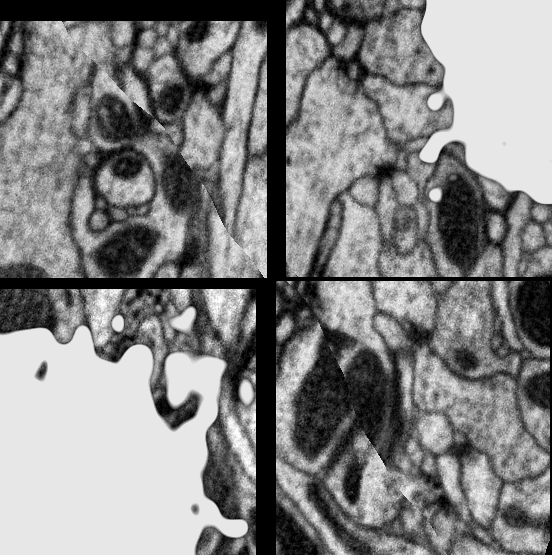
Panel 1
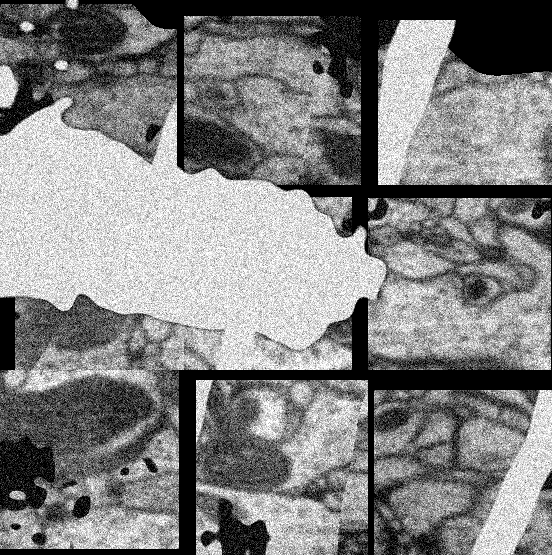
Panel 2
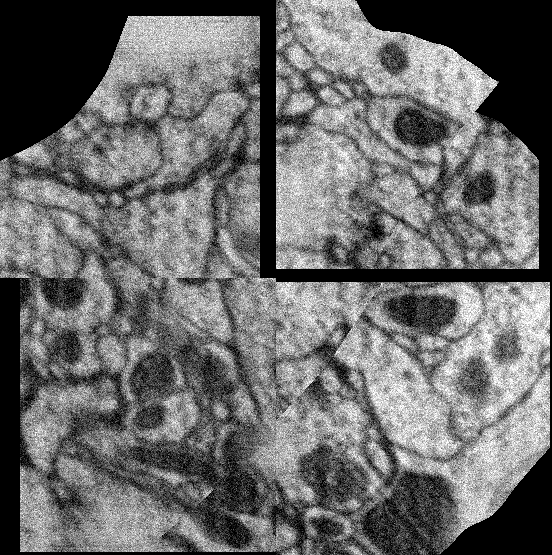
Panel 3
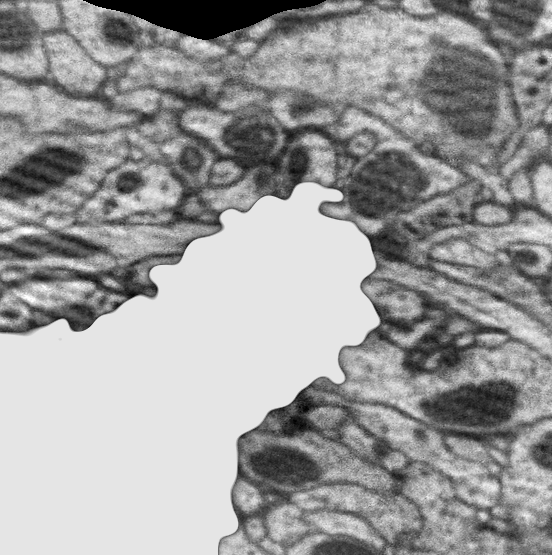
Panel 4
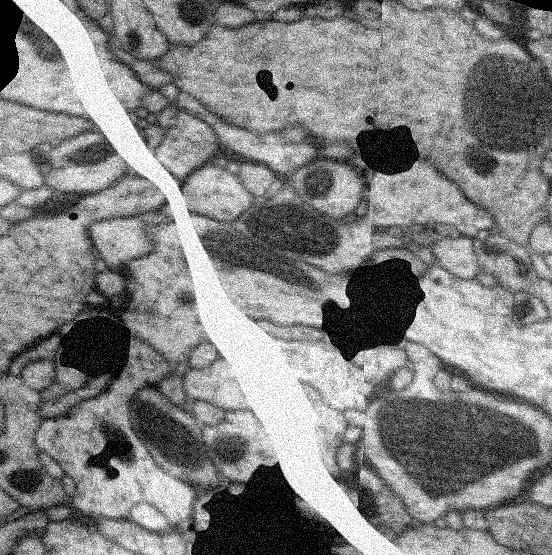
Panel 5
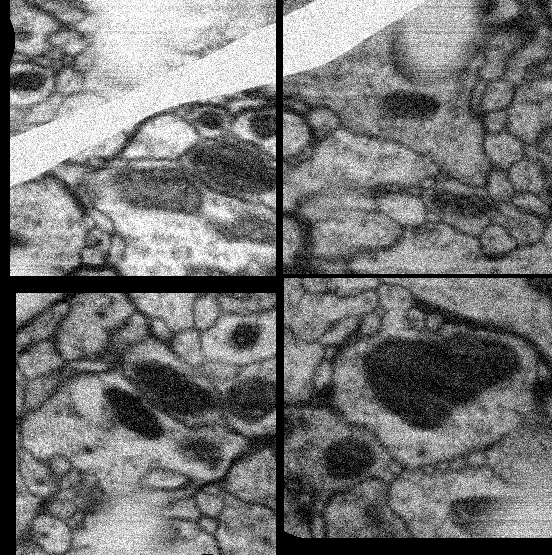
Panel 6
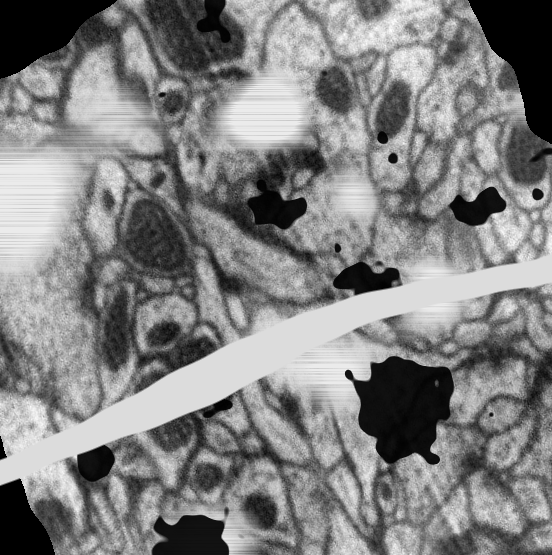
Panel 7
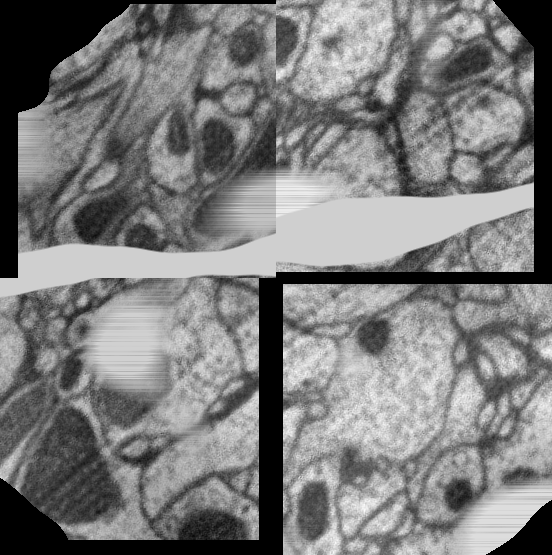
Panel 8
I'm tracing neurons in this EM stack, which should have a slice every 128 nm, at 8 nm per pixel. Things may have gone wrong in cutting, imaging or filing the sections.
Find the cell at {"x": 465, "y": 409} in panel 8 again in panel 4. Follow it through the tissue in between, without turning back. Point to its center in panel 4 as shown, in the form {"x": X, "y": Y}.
{"x": 285, "y": 519}

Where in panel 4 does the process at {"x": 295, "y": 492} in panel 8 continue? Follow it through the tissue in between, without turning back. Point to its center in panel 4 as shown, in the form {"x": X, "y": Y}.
{"x": 473, "y": 484}

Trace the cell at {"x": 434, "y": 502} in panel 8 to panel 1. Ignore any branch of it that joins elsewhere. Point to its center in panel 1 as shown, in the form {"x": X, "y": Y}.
{"x": 539, "y": 307}

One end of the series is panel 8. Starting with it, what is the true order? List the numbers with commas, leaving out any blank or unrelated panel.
8, 3, 7, 4, 1, 2, 5, 6

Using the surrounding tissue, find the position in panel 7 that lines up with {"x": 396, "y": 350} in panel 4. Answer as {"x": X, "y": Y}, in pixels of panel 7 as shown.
{"x": 314, "y": 181}

